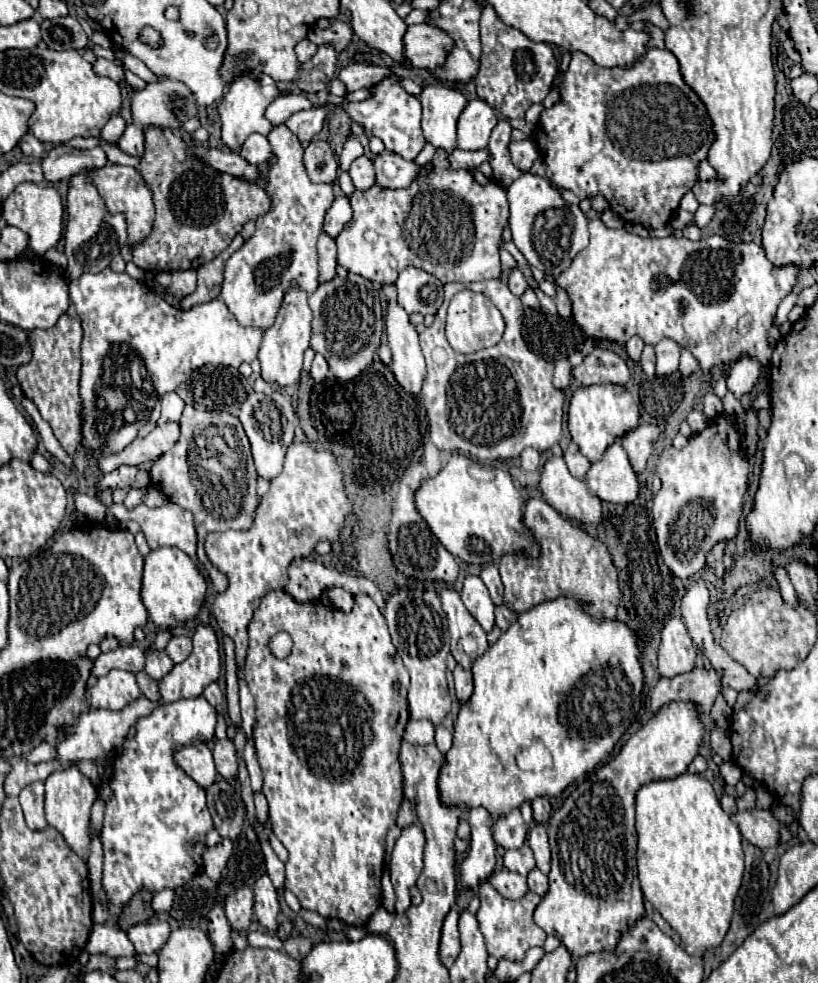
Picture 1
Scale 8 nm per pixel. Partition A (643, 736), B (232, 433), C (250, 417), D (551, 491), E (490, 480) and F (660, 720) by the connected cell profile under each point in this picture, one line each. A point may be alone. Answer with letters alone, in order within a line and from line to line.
A F
B
C
D
E

